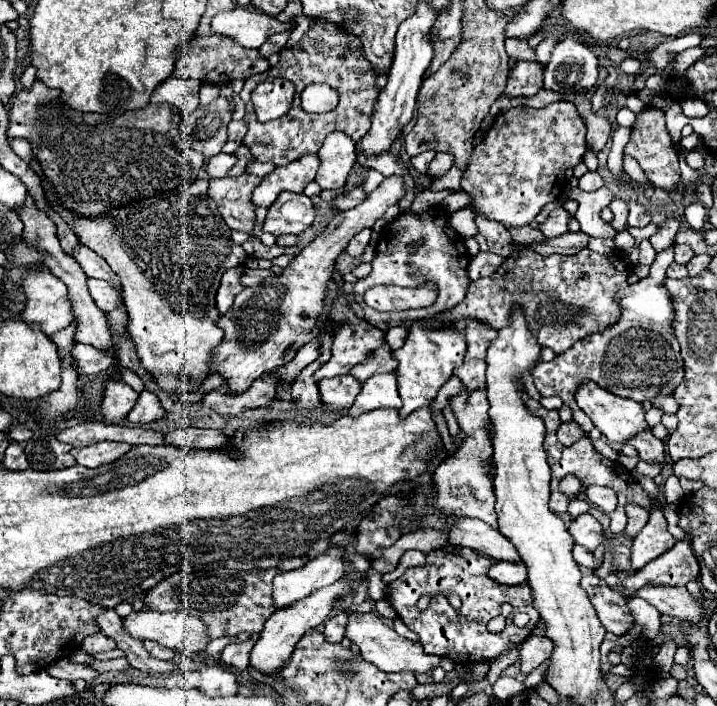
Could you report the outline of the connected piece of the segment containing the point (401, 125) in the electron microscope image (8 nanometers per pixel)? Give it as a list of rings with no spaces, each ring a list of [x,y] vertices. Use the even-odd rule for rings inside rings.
[[[420,2],[416,8],[416,14],[400,24],[400,28],[396,32],[396,54],[394,54],[392,68],[388,72],[388,82],[378,94],[378,100],[374,104],[374,114],[370,118],[372,126],[364,134],[364,138],[356,144],[356,154],[378,156],[378,154],[390,150],[394,140],[402,134],[406,124],[414,118],[418,88],[422,84],[426,68],[430,66],[430,62],[434,58],[434,50],[430,44],[430,30],[432,30],[434,22],[436,22],[434,10],[426,2]]]

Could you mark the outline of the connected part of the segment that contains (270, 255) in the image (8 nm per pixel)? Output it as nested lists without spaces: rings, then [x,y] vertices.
[[[250,238],[248,242],[244,242],[242,244],[242,248],[246,250],[246,254],[248,256],[252,256],[252,258],[266,258],[266,260],[274,260],[276,256],[280,256],[280,254],[292,254],[292,256],[296,256],[298,252],[300,252],[300,248],[298,246],[292,246],[292,248],[280,248],[280,246],[264,246],[260,240],[256,240],[256,238]]]

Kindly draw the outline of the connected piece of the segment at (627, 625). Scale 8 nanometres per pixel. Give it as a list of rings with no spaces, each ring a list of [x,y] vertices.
[[[592,576],[592,595],[590,598],[592,606],[598,612],[602,626],[608,632],[612,632],[616,636],[624,636],[634,628],[636,622],[626,606],[624,596],[614,592],[610,586],[606,586],[604,580]]]

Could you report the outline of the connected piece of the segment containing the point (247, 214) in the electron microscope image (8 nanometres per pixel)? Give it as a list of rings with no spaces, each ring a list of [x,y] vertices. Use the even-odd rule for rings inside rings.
[[[242,174],[238,178],[210,180],[208,196],[218,204],[218,210],[232,230],[252,232],[254,228],[254,204],[250,200],[254,188],[262,182],[258,176]]]

